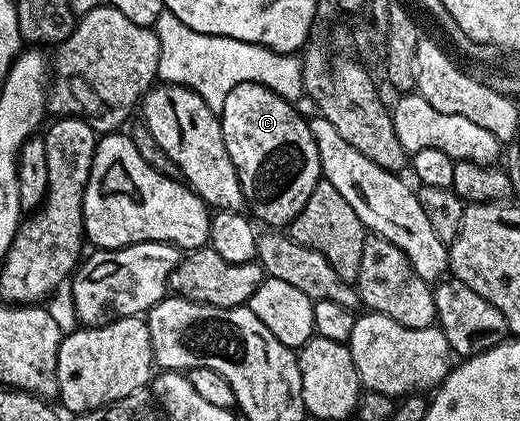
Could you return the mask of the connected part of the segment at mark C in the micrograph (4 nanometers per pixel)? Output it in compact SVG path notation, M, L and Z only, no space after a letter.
M249 82L236 84L236 88L228 92L228 100L224 100L224 108L220 112L224 144L240 176L240 184L246 197L249 213L259 223L260 221L267 222L270 225L267 227L270 228L289 227L294 217L300 212L300 208L308 204L308 196L312 196L312 188L316 188L316 184L322 178L322 165L316 148L316 140L310 131L309 121L298 115L298 108L295 103L284 100L276 92L255 82Z

